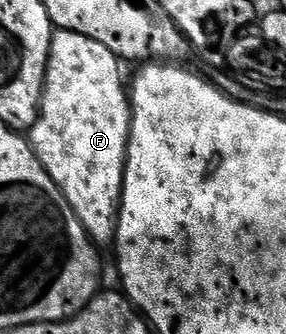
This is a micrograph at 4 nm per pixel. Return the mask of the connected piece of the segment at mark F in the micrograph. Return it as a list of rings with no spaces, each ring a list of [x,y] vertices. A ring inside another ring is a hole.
[[[55,30],[50,36],[50,56],[46,66],[46,85],[42,89],[42,102],[38,108],[38,119],[28,131],[30,145],[40,161],[40,165],[46,170],[48,177],[52,177],[52,181],[56,181],[56,185],[60,189],[60,193],[64,193],[68,205],[72,205],[72,213],[76,213],[80,225],[84,225],[88,237],[95,245],[103,245],[102,243],[106,243],[106,245],[113,244],[114,234],[118,232],[118,210],[122,204],[122,186],[124,185],[124,173],[126,172],[126,150],[130,140],[130,96],[127,84],[125,82],[122,84],[122,68],[124,68],[123,64],[113,55],[112,50],[106,49],[104,45],[100,45],[100,42],[92,40],[91,37],[82,36],[80,33]]]

